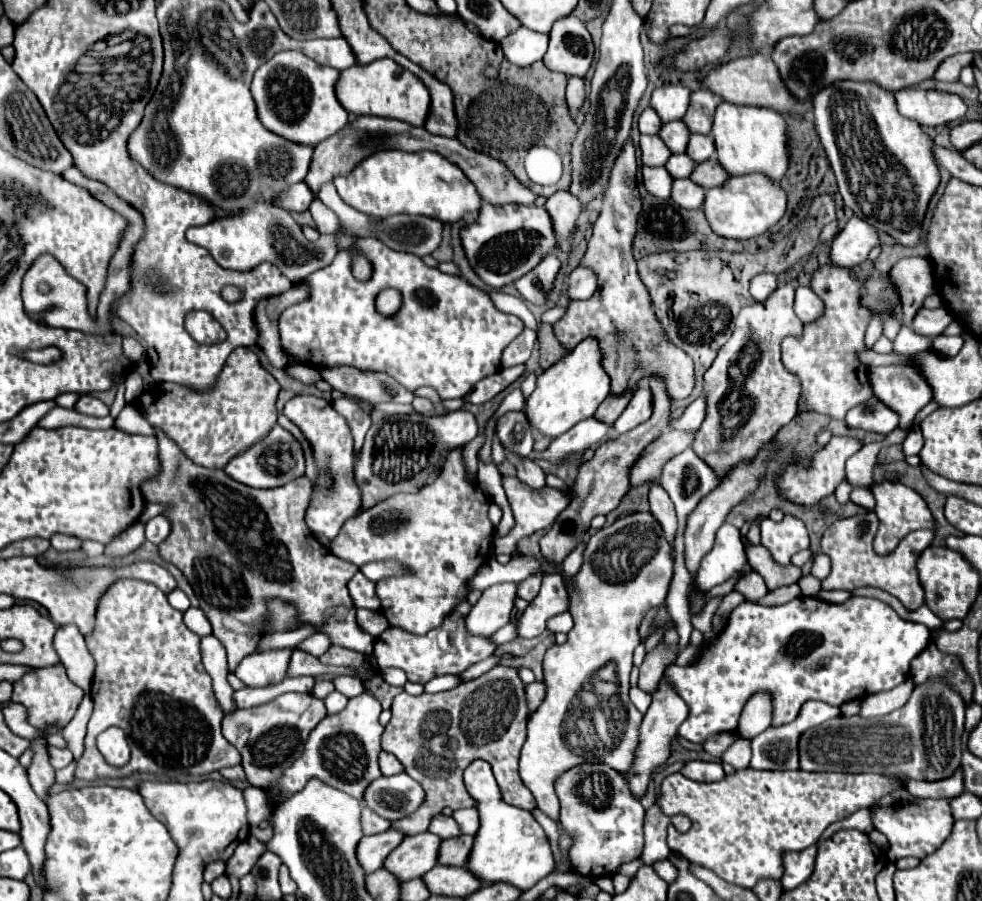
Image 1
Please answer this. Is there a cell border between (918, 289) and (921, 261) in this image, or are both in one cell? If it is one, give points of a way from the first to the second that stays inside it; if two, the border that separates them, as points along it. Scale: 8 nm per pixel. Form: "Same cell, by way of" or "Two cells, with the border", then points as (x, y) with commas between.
Same cell, by way of (909, 280)

